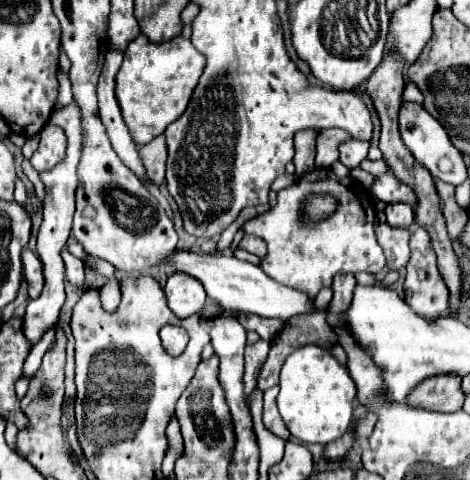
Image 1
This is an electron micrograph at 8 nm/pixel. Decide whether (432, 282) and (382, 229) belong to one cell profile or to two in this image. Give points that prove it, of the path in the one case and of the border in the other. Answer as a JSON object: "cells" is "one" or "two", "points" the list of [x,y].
{"cells":"two","points":[[406,268],[411,256],[411,248],[409,247],[411,229]]}

